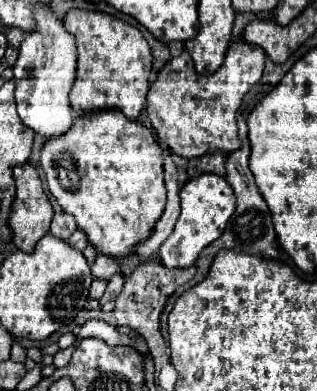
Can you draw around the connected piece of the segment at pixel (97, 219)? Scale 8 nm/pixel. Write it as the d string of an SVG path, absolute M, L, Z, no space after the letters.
M94 110L74 116L68 132L50 136L40 152L50 194L60 208L76 218L76 224L102 254L122 258L140 238L148 238L152 224L166 206L162 178L164 152L154 136L138 120L128 120L120 110Z

